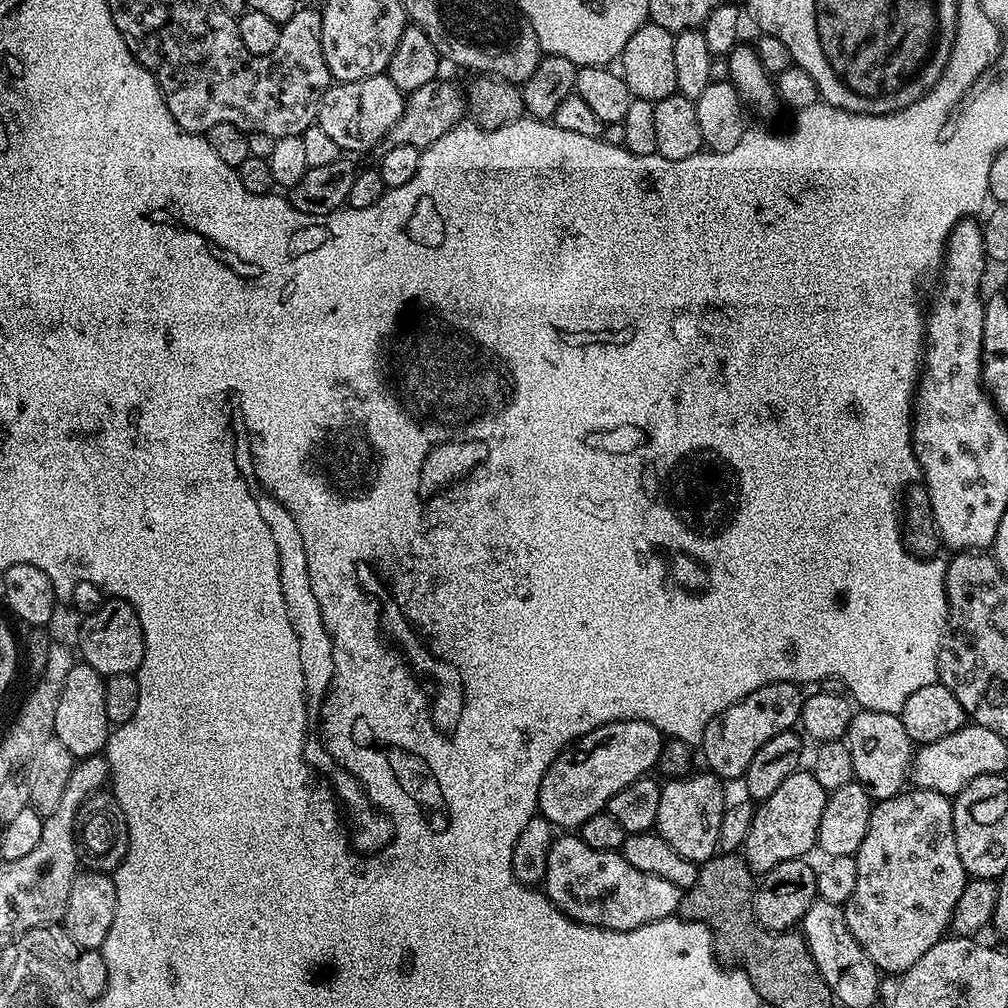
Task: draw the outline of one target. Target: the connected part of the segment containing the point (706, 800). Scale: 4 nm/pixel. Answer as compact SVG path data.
M704 770L701 776L689 774L681 778L668 778L660 784L658 818L654 829L682 858L690 858L698 866L717 855L720 847L722 814L726 807L724 788L719 776Z

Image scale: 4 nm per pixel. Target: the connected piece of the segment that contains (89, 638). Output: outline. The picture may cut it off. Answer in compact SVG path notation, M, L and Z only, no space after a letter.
M108 598L98 610L87 613L81 620L84 621L80 624L78 656L83 663L105 678L135 673L144 657L144 635L134 606L125 600Z

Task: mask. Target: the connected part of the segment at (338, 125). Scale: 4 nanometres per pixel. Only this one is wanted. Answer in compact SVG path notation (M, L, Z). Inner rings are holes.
M386 74L336 82L322 94L316 123L326 130L329 138L338 142L341 153L368 152L379 140L383 141L394 122L402 118L405 103L405 93L400 92Z

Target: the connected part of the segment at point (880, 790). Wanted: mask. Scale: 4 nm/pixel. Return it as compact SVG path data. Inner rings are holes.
M857 711L848 727L846 743L850 750L850 759L854 762L854 777L868 789L873 801L894 798L905 791L912 767L914 745L897 713Z

